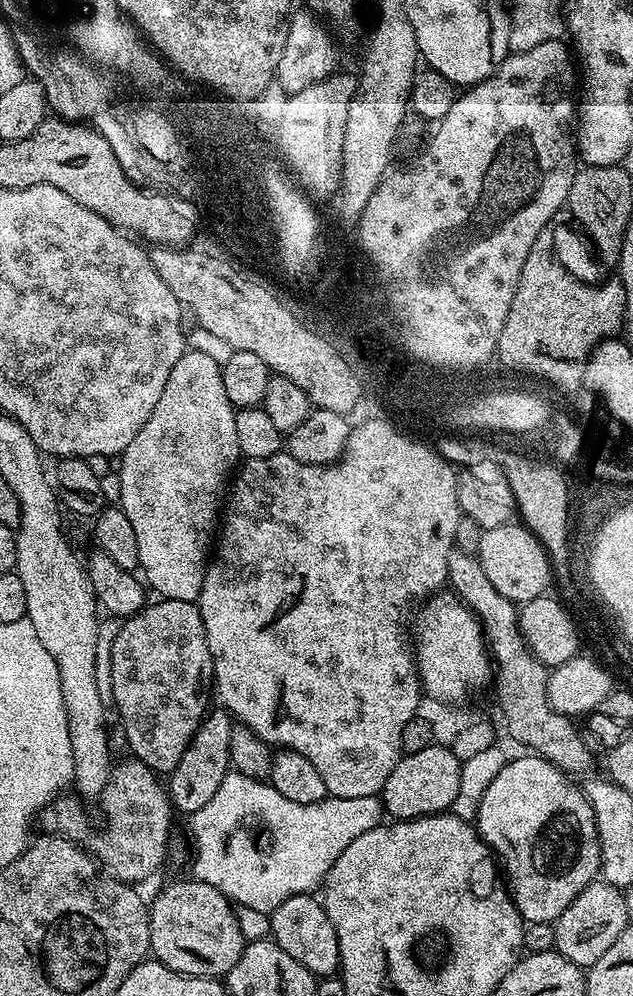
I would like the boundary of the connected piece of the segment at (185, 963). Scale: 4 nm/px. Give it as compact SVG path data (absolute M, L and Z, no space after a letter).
M187 879L166 885L156 901L151 901L148 913L151 955L183 976L227 977L246 943L242 930L238 930L234 905L205 880Z

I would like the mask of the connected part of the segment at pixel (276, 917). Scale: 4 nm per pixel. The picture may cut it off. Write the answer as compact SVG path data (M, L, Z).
M305 894L286 898L282 906L278 906L271 913L271 939L276 941L294 962L306 966L317 978L332 978L337 975L340 967L340 947L338 934L326 914L323 903L315 895Z

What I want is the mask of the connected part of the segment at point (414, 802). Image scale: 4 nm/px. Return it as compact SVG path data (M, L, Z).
M434 742L426 750L418 750L401 755L394 766L390 778L384 783L390 816L393 821L413 820L419 816L438 816L449 811L448 808L460 796L460 783L464 780L462 761L453 754L451 747Z

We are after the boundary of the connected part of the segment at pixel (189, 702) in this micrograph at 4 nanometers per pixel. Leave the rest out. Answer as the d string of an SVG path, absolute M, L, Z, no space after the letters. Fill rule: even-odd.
M163 598L155 602L157 604L149 603L127 617L117 627L112 643L112 657L108 659L106 671L112 675L112 700L116 703L116 712L120 715L128 748L132 751L129 753L153 772L171 774L209 711L208 692L210 696L210 681L213 679L212 655L206 642L199 603Z

